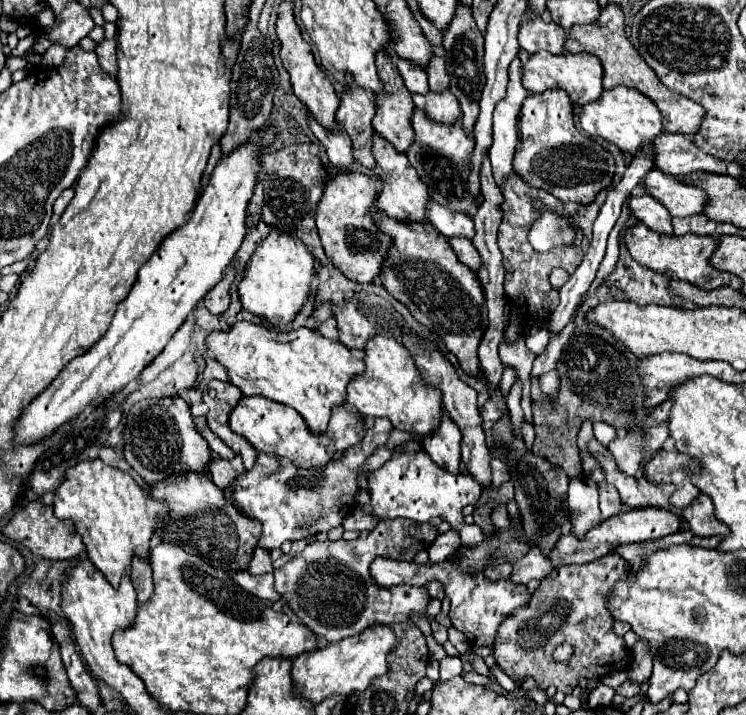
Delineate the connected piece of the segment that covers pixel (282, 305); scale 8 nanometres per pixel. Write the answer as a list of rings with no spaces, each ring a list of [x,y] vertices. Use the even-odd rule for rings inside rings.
[[[270,229],[268,237],[258,243],[238,285],[242,307],[258,317],[264,317],[274,327],[292,323],[304,303],[310,299],[310,283],[314,277],[312,263],[316,263],[316,259],[300,239],[280,233],[278,229]]]

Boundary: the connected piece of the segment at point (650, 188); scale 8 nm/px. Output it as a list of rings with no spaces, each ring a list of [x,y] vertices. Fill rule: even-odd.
[[[656,167],[646,173],[642,187],[648,195],[656,197],[656,201],[660,201],[672,217],[690,217],[702,213],[706,203],[706,193],[702,189],[684,185],[676,177],[670,177]]]

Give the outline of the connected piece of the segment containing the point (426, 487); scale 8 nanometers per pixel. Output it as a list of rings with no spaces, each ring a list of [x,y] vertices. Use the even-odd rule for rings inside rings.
[[[424,451],[418,453],[394,453],[390,461],[386,461],[380,469],[372,471],[368,475],[368,487],[370,487],[370,505],[378,519],[412,519],[412,521],[430,521],[434,517],[440,517],[442,521],[450,523],[450,529],[454,529],[462,545],[478,545],[484,539],[484,533],[478,525],[466,525],[462,509],[466,505],[472,505],[480,499],[482,487],[470,473],[450,473],[442,467],[438,467]]]

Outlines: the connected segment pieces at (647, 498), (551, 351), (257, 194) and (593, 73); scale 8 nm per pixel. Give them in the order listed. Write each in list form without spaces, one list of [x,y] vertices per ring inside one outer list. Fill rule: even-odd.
[[[592,439],[588,443],[588,451],[598,461],[598,465],[602,467],[602,471],[606,475],[606,483],[614,485],[616,491],[620,493],[620,501],[626,505],[626,509],[640,509],[646,505],[670,509],[670,497],[674,493],[672,485],[654,485],[644,477],[640,477],[640,479],[638,477],[626,477],[618,469],[612,453],[602,443],[598,443],[596,439]]]
[[[570,321],[570,325],[566,325],[566,329],[562,333],[550,337],[550,343],[544,349],[544,353],[534,359],[534,367],[530,371],[530,377],[540,377],[540,375],[556,369],[556,363],[558,363],[558,359],[562,355],[562,347],[568,343],[572,333],[574,333],[574,321]]]
[[[256,181],[254,195],[252,195],[250,203],[248,203],[248,227],[254,227],[258,223],[260,211],[262,211],[262,199],[264,199],[264,195],[262,195],[262,183]]]
[[[534,53],[530,55],[530,61],[522,65],[522,85],[530,93],[542,93],[548,89],[564,89],[572,103],[576,105],[586,105],[590,101],[596,101],[596,97],[602,93],[602,63],[598,57],[588,55],[588,53],[562,53],[562,55],[552,55],[552,53]]]

